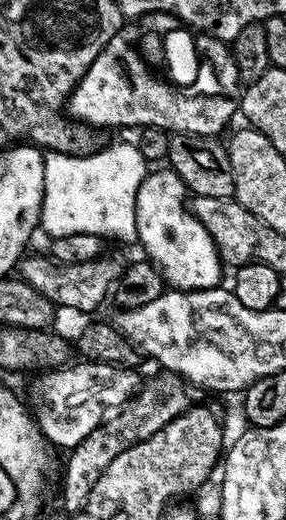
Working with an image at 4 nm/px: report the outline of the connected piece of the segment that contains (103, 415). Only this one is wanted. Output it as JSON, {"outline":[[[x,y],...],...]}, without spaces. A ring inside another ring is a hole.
{"outline":[[[76,361],[58,369],[48,370],[47,376],[32,393],[31,399],[39,410],[37,426],[44,438],[60,443],[64,449],[76,447],[93,429],[110,419],[116,411],[127,406],[128,399],[134,396],[141,386],[141,378],[126,366],[109,363]]]}

